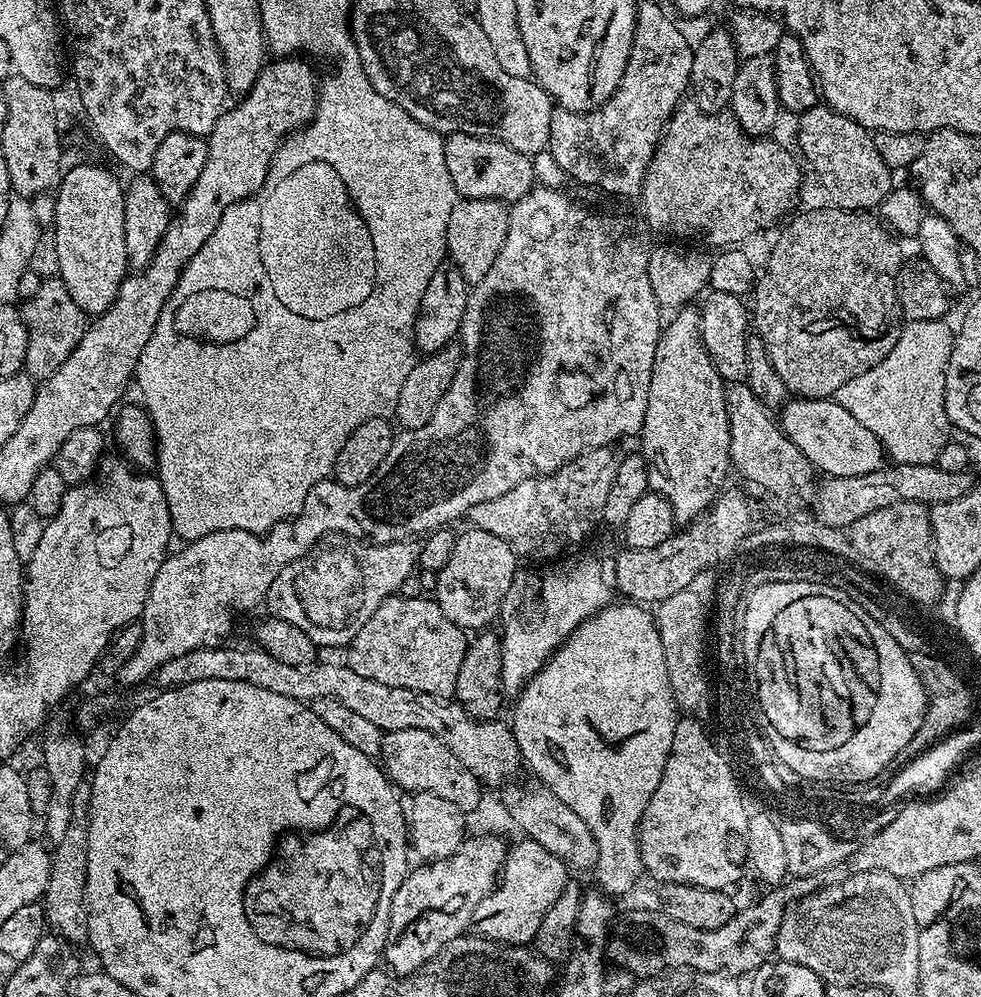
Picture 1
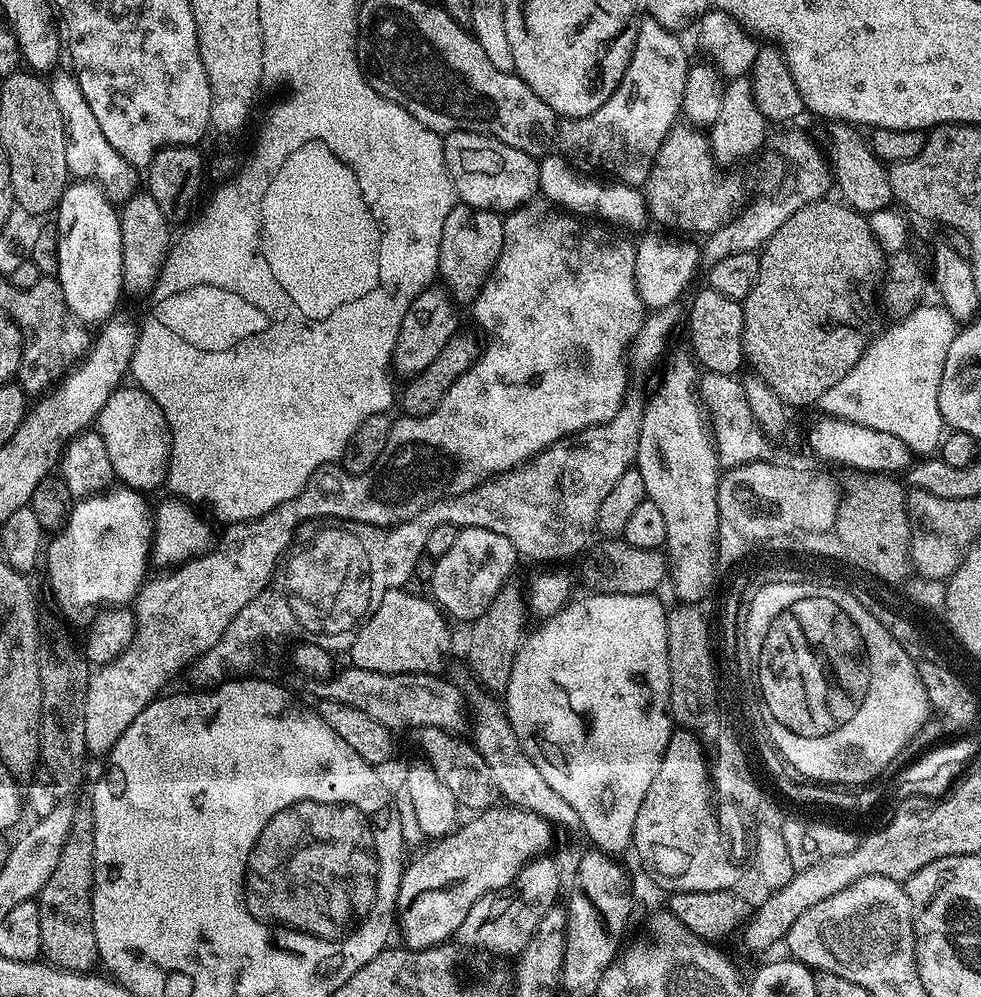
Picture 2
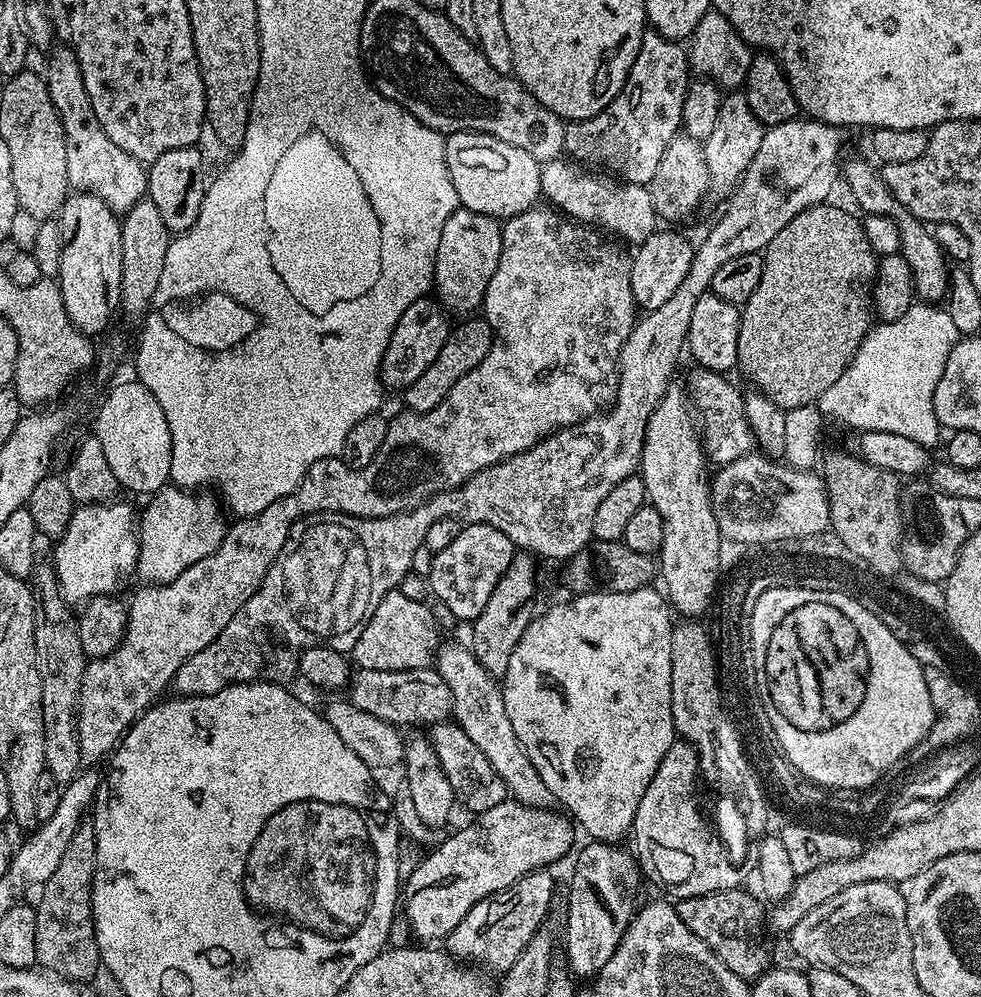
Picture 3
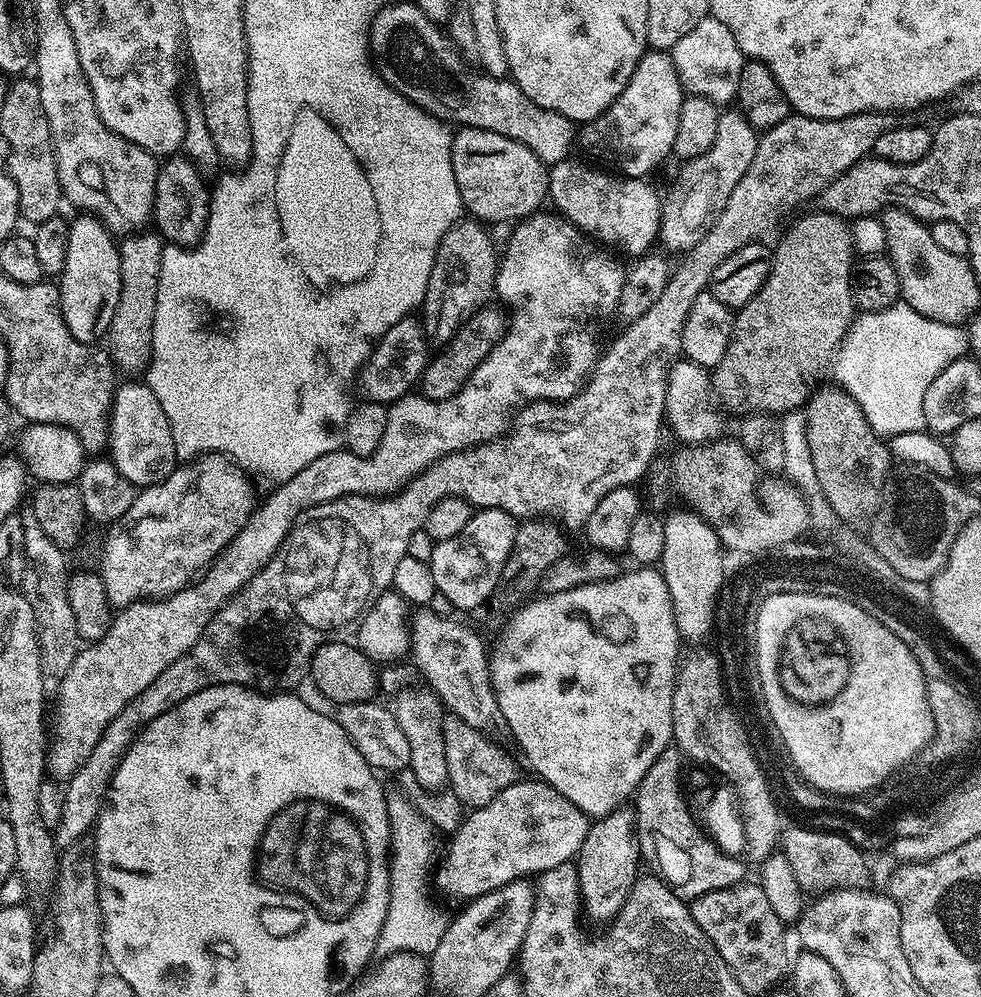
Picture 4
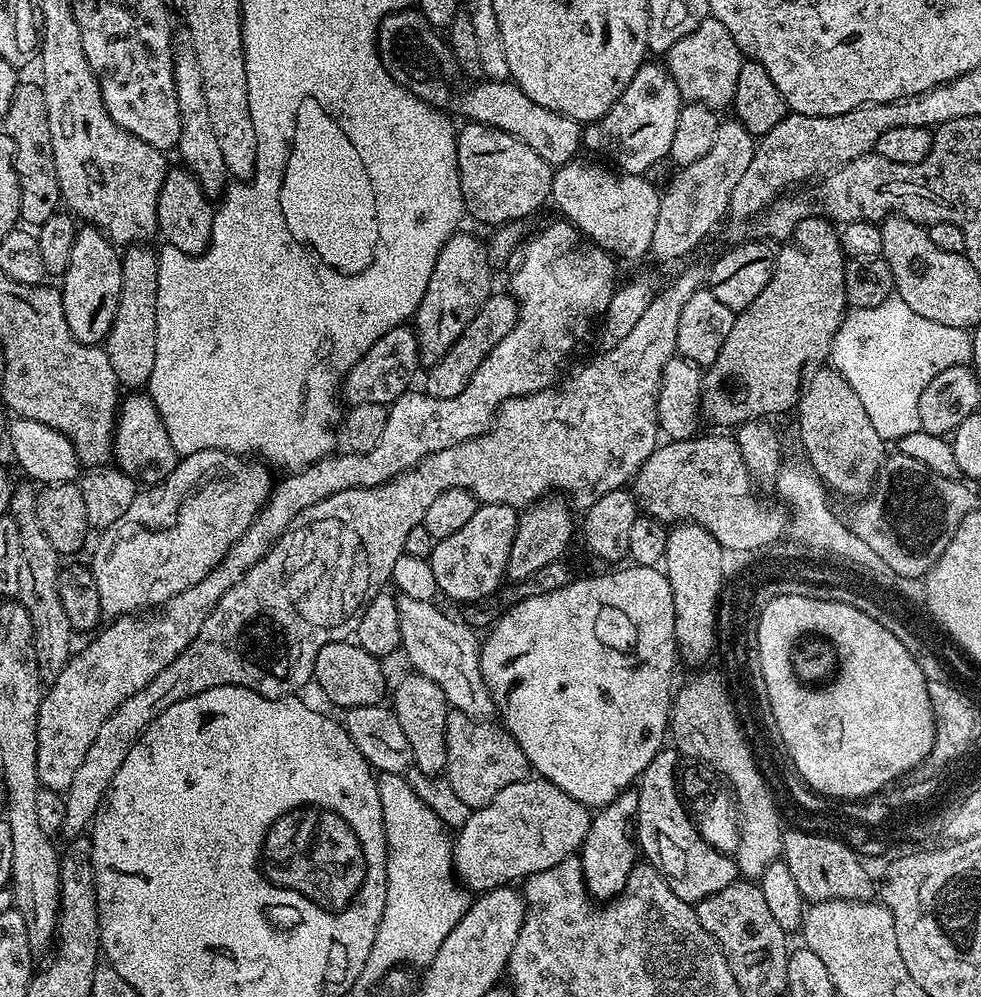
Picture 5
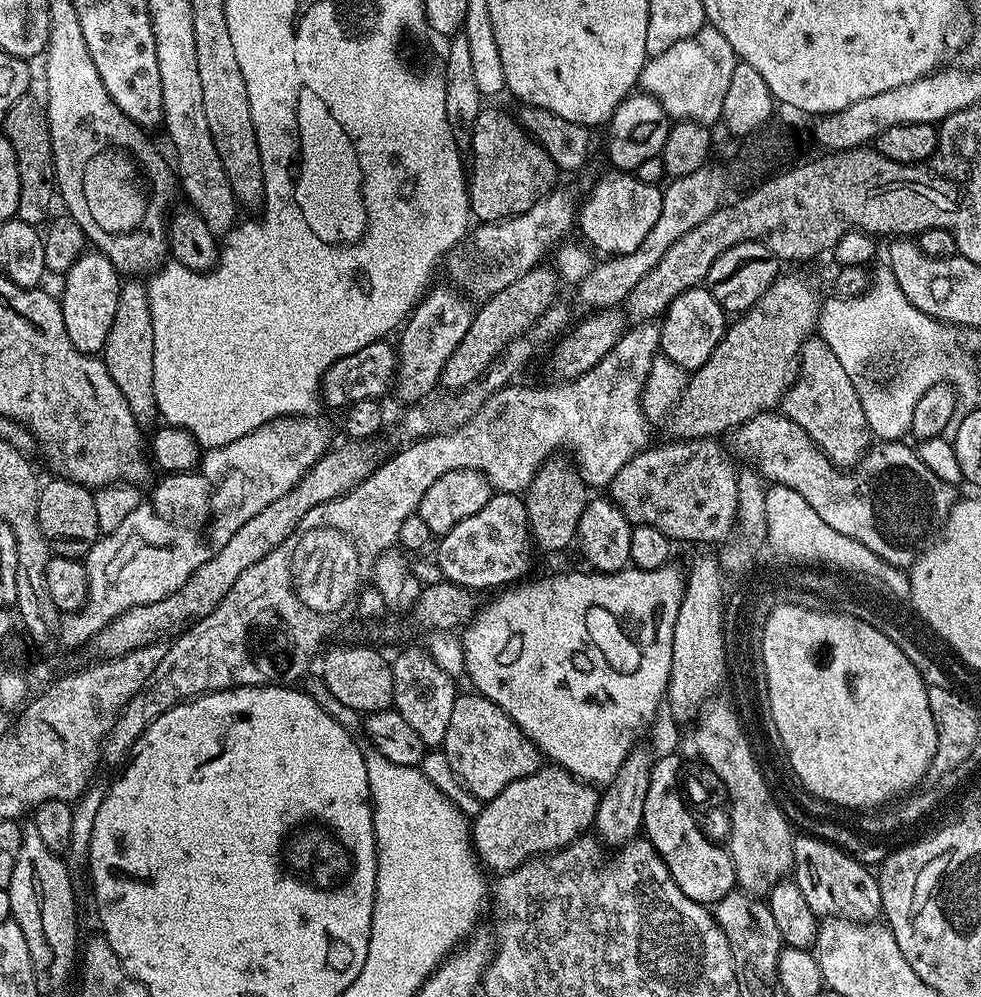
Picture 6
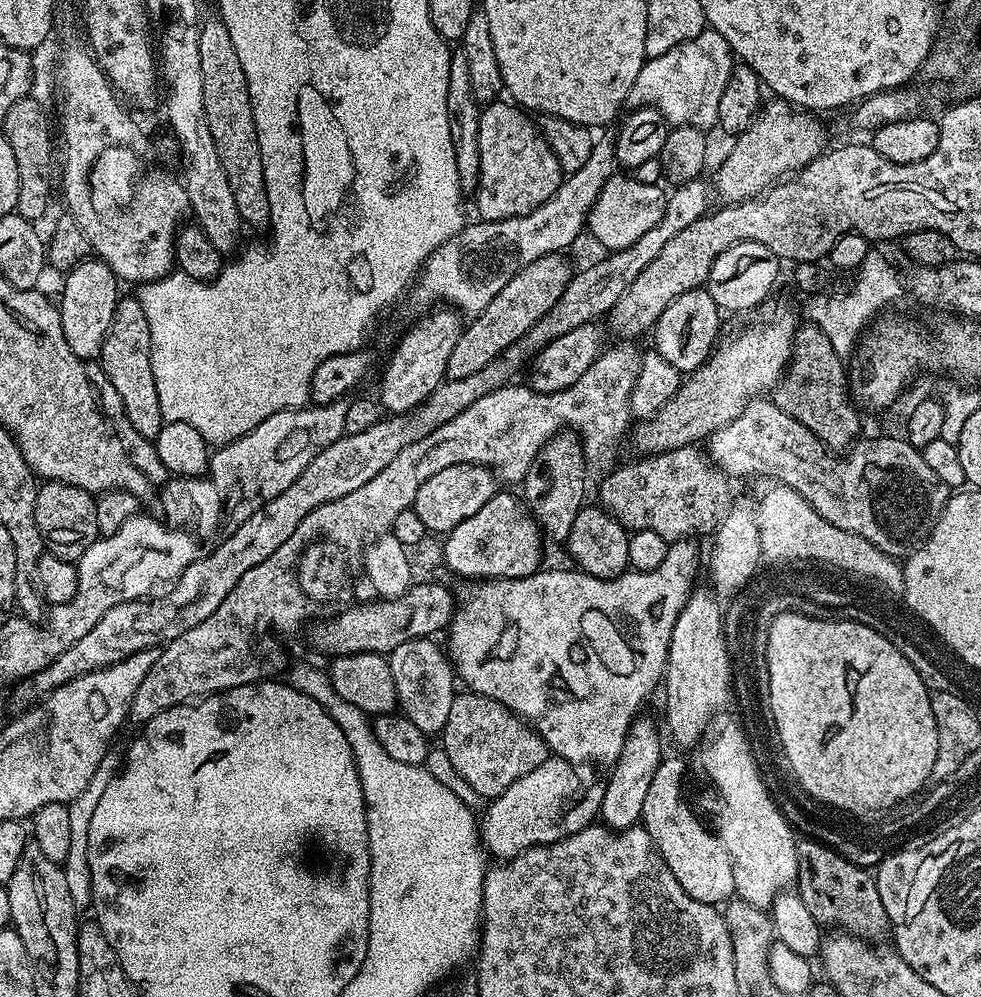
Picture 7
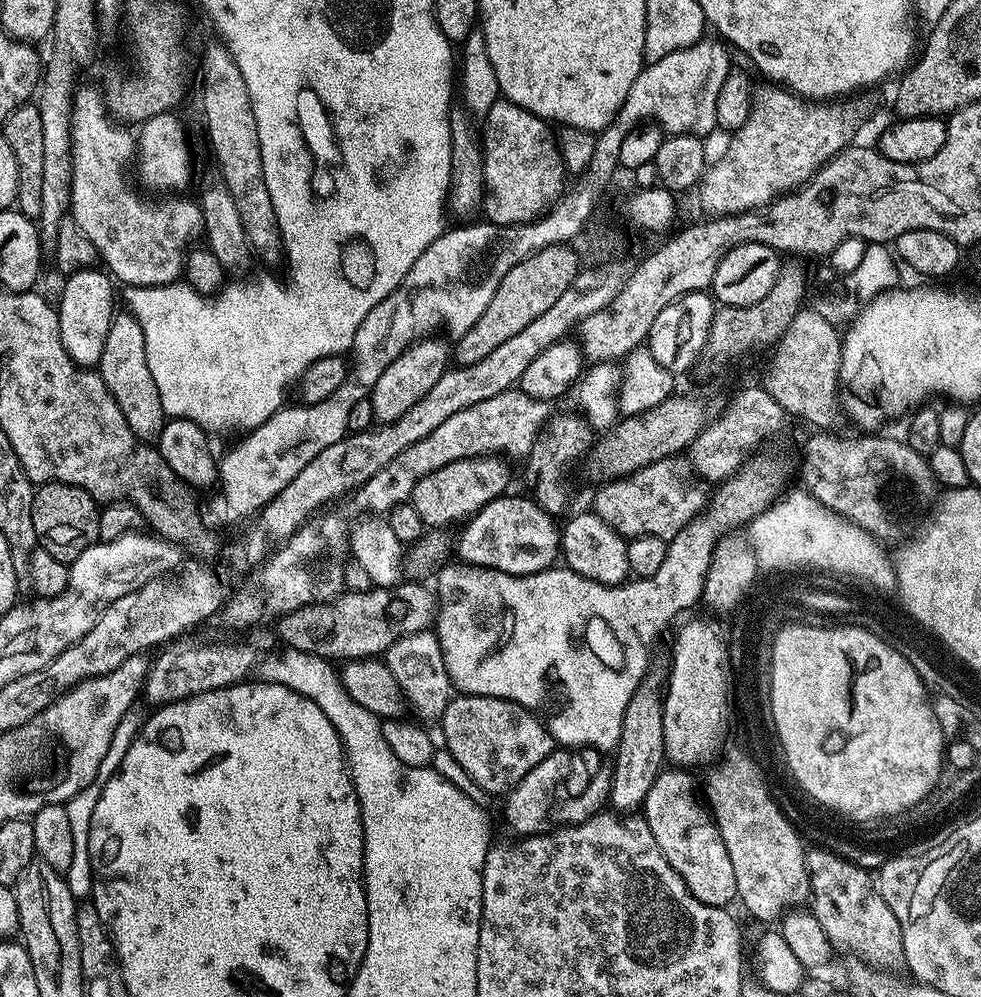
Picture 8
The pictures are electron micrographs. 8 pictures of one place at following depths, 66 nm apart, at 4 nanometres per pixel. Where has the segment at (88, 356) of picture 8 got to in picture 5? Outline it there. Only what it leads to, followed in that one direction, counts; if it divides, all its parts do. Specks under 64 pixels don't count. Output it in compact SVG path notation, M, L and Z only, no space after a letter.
M84 226L77 231L74 250L70 250L70 266L62 277L62 295L66 322L78 342L99 345L107 337L114 322L122 286L121 259L117 245L99 228Z

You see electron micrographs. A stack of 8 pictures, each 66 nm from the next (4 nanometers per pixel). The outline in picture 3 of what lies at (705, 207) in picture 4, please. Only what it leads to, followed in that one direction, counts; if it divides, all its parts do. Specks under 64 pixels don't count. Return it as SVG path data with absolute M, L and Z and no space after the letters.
M732 90L720 101L718 122L708 140L703 141L704 165L708 171L711 191L731 193L744 172L754 162L754 154L758 154L758 146L762 146L762 138L766 125L754 118L754 110L750 110L750 102L744 97L743 91Z

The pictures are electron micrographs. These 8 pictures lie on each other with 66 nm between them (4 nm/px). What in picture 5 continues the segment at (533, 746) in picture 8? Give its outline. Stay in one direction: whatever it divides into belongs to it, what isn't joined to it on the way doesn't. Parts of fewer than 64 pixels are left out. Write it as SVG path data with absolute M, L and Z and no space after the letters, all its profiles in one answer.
M449 711L446 718L446 758L448 759L448 767L446 769L446 777L448 776L448 784L452 787L452 792L468 807L468 810L484 808L500 793L506 790L506 786L517 784L519 780L529 779L530 765L526 754L518 746L518 742L514 739L511 732L499 723L488 724L487 719L476 720L473 716L467 716L461 712Z

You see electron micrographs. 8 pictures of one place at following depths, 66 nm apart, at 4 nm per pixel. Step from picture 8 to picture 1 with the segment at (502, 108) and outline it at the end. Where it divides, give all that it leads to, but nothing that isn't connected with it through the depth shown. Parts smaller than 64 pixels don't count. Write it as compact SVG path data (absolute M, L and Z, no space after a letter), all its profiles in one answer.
M454 132L444 141L444 153L446 170L450 170L450 178L461 197L469 200L486 198L515 202L521 200L534 187L531 159L497 140Z

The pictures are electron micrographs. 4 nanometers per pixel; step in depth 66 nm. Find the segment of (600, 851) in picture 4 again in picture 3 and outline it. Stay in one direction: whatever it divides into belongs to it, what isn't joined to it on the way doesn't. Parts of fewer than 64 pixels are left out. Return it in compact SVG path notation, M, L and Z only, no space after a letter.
M588 842L580 853L579 851L575 853L576 865L572 868L572 881L568 884L568 926L566 928L569 968L567 971L573 977L595 978L599 974L602 966L606 966L606 962L618 948L622 934L628 929L628 923L638 911L636 891L640 888L642 873L635 855L629 849L627 852L626 849L620 847L624 846L616 842Z

